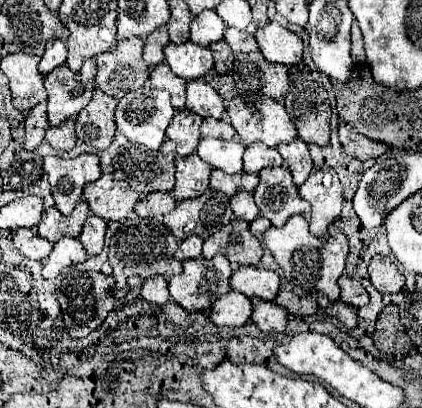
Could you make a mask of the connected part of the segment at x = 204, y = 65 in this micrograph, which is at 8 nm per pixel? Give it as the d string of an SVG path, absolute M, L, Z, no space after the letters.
M191 40L183 44L169 42L165 48L165 60L173 74L183 80L197 80L213 68L213 54L209 48L203 48Z

